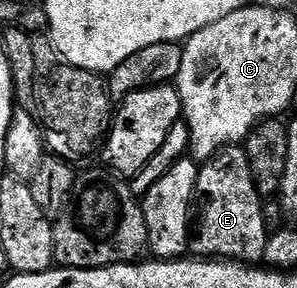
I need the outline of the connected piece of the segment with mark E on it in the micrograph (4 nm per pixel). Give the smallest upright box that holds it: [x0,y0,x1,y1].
[189,146,268,265]

